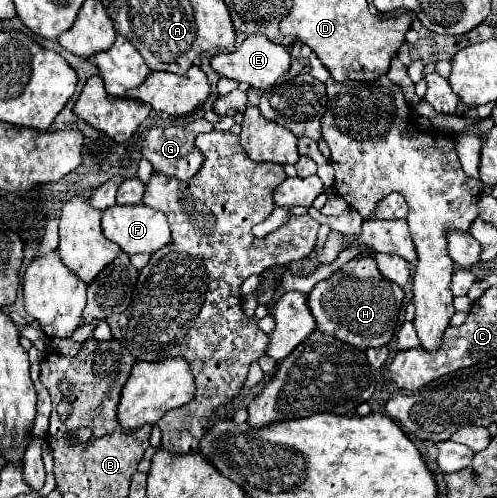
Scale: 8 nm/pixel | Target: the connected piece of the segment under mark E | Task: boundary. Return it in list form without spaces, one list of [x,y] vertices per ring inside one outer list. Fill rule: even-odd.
[[[249,36],[241,48],[237,52],[223,52],[223,54],[215,54],[211,58],[211,66],[217,74],[237,80],[237,82],[247,82],[253,88],[261,88],[267,90],[269,86],[273,86],[277,82],[277,78],[281,74],[285,74],[291,66],[291,56],[289,52],[281,46],[281,44],[273,44],[267,36]]]

